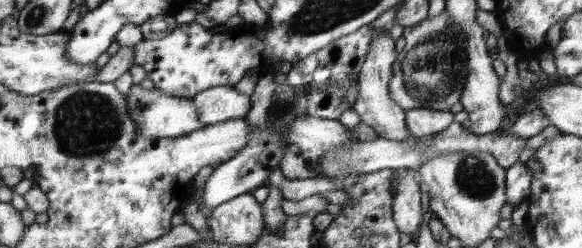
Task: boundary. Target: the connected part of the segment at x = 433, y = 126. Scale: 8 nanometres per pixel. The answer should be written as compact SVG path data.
M414 108L406 111L406 122L410 135L422 138L432 134L439 134L454 122L451 110L440 111L432 108Z

